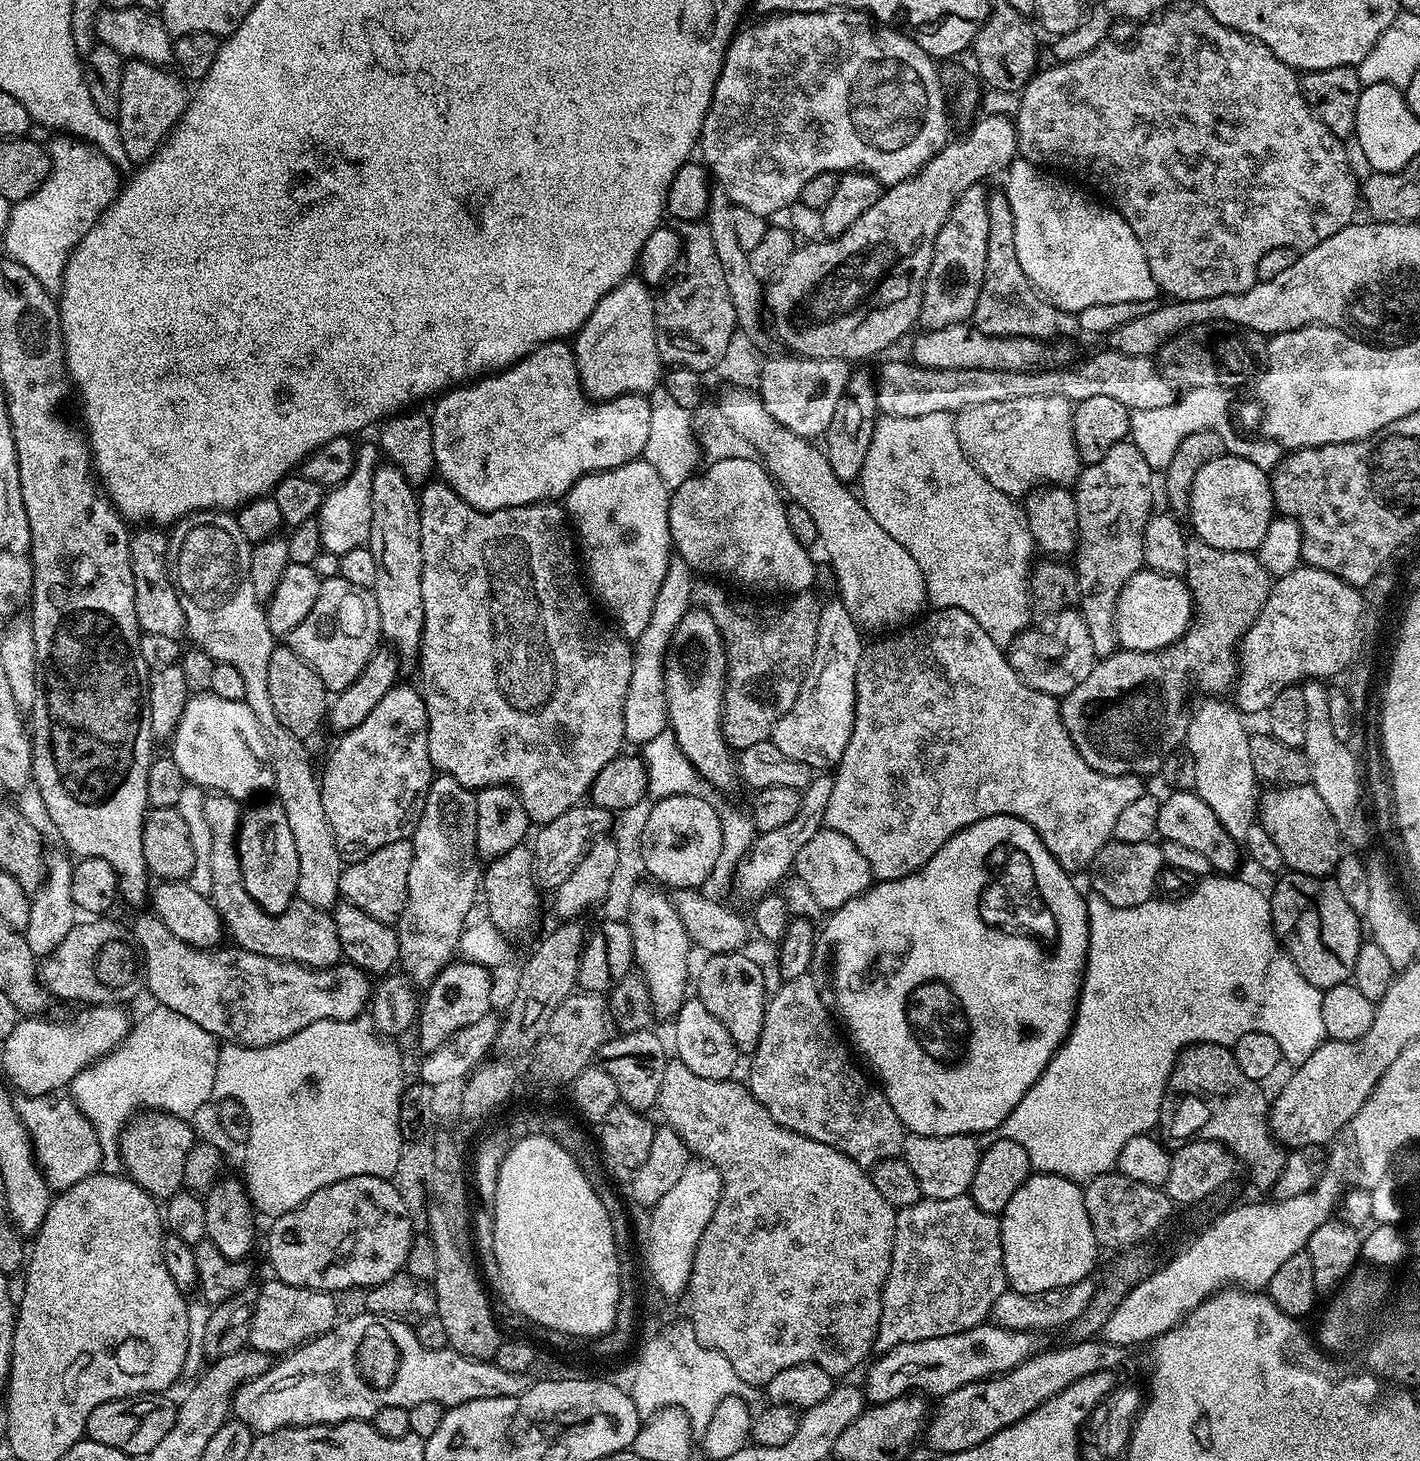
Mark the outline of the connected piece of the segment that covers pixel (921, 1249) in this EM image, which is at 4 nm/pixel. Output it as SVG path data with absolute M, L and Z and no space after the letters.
M968 1194L958 1198L942 1198L941 1200L921 1198L914 1206L899 1209L896 1214L892 1261L882 1290L882 1314L878 1322L875 1351L883 1354L894 1350L894 1346L902 1346L906 1342L922 1342L922 1338L942 1338L946 1334L958 1334L962 1330L977 1328L979 1324L985 1323L991 1317L994 1302L998 1302L998 1298L1003 1292L1009 1291L1009 1288L1006 1270L1002 1262L1002 1238L1000 1237L999 1219L986 1210L978 1210L978 1206L973 1202L971 1195Z

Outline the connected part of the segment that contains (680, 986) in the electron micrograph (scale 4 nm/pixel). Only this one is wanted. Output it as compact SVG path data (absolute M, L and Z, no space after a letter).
M651 886L652 888L636 888L628 896L628 916L626 923L632 941L634 942L634 954L632 955L635 967L641 976L644 977L650 990L652 999L652 1011L657 1017L668 1016L675 1017L676 1011L679 1010L686 999L686 993L690 988L690 976L688 980L688 948L690 941L686 926L682 926L682 918L678 910L672 905L672 897L663 887Z

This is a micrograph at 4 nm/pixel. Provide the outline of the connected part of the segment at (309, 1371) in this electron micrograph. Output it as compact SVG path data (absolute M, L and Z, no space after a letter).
M361 1311L360 1316L341 1319L336 1327L315 1340L293 1348L258 1378L246 1382L232 1398L231 1415L251 1428L253 1433L273 1432L283 1428L301 1428L319 1424L341 1424L347 1420L371 1421L378 1410L386 1406L413 1408L418 1402L438 1402L445 1409L478 1398L506 1398L522 1394L526 1387L524 1376L502 1370L492 1360L471 1360L446 1347L430 1350L422 1346L411 1323L390 1316L376 1316Z

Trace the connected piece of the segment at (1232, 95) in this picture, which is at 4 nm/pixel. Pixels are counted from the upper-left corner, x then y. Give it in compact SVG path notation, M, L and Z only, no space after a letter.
M1183 6L1169 8L1167 12L1161 12L1159 16L1141 23L1135 35L1135 39L1132 40L1131 43L1116 44L1105 42L1094 50L1082 54L1082 58L1056 62L1053 63L1053 65L1053 68L1041 67L1036 75L1024 85L1020 92L1020 105L1014 117L1016 121L1016 133L1018 134L1018 146L1020 147L1019 155L1037 166L1053 164L1053 166L1048 166L1051 166L1053 169L1065 168L1068 172L1077 172L1090 187L1097 188L1097 190L1101 192L1099 195L1103 197L1105 201L1110 202L1111 207L1116 209L1116 213L1128 223L1130 230L1134 230L1134 238L1138 238L1138 242L1142 242L1142 254L1146 254L1146 262L1150 266L1150 274L1154 274L1154 282L1156 283L1157 289L1159 289L1163 295L1164 292L1168 295L1165 297L1177 301L1218 298L1218 294L1242 294L1242 290L1250 290L1250 286L1256 284L1258 258L1262 258L1262 254L1266 254L1266 250L1274 250L1275 248L1290 248L1293 250L1313 248L1314 246L1318 246L1318 242L1326 242L1326 238L1330 238L1330 234L1338 234L1338 230L1342 230L1357 219L1358 177L1352 173L1348 165L1346 150L1344 149L1345 141L1341 139L1341 137L1336 136L1332 130L1320 120L1314 109L1308 105L1308 100L1304 97L1302 80L1298 75L1297 69L1292 68L1286 62L1282 62L1278 59L1262 42L1258 42L1252 39L1251 36L1243 36L1240 32L1234 32L1232 29L1222 26L1222 22L1215 20L1202 6L1196 6L1196 8L1183 8Z

